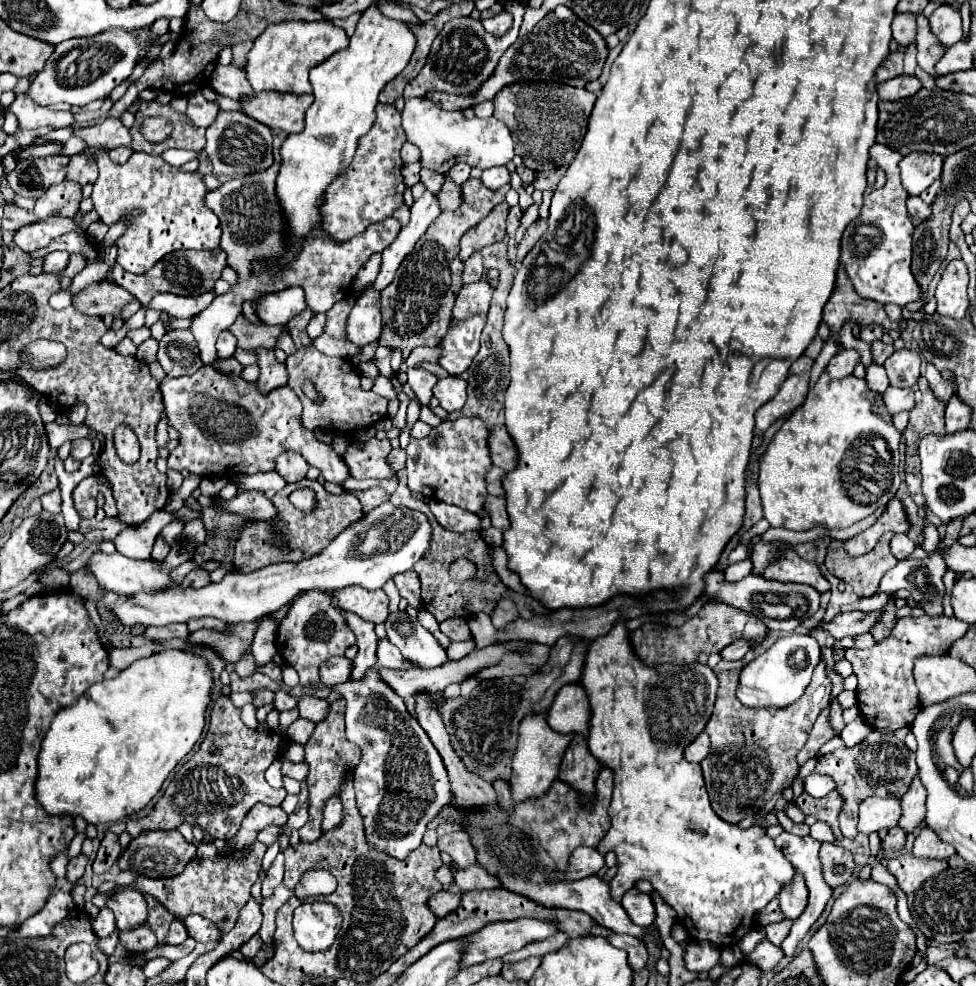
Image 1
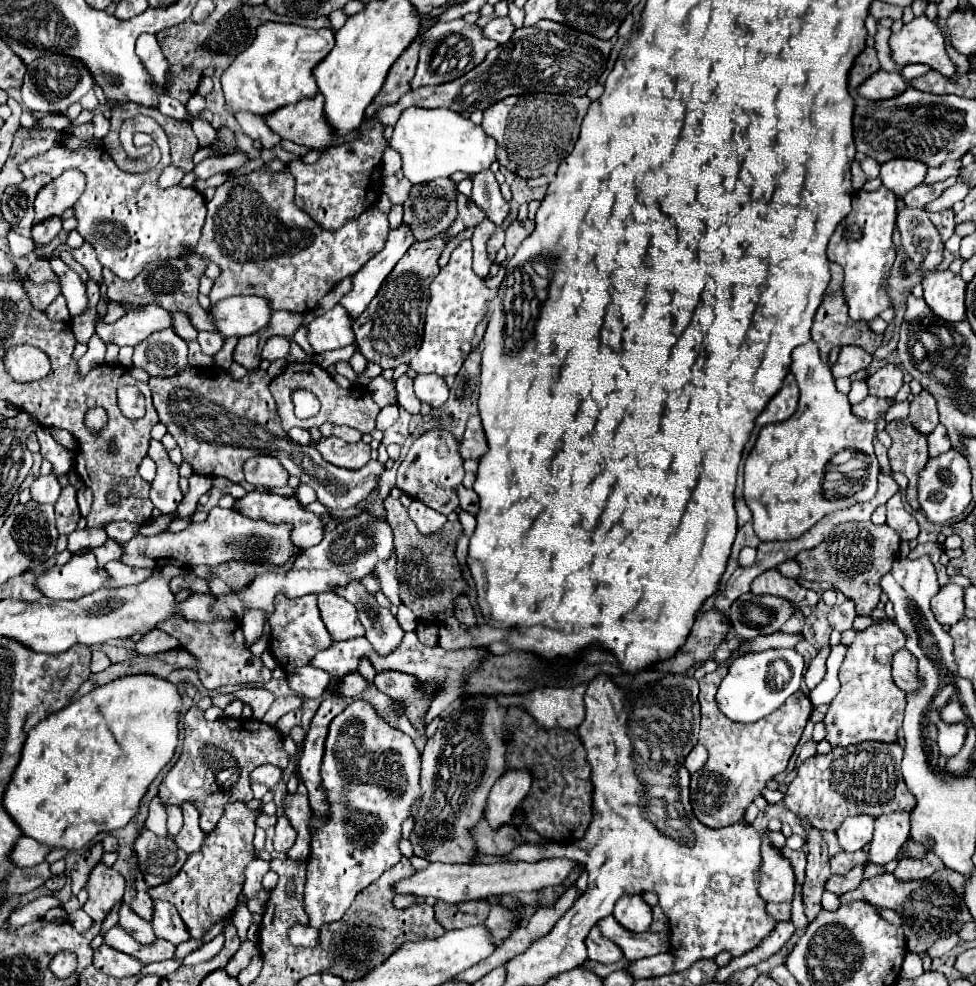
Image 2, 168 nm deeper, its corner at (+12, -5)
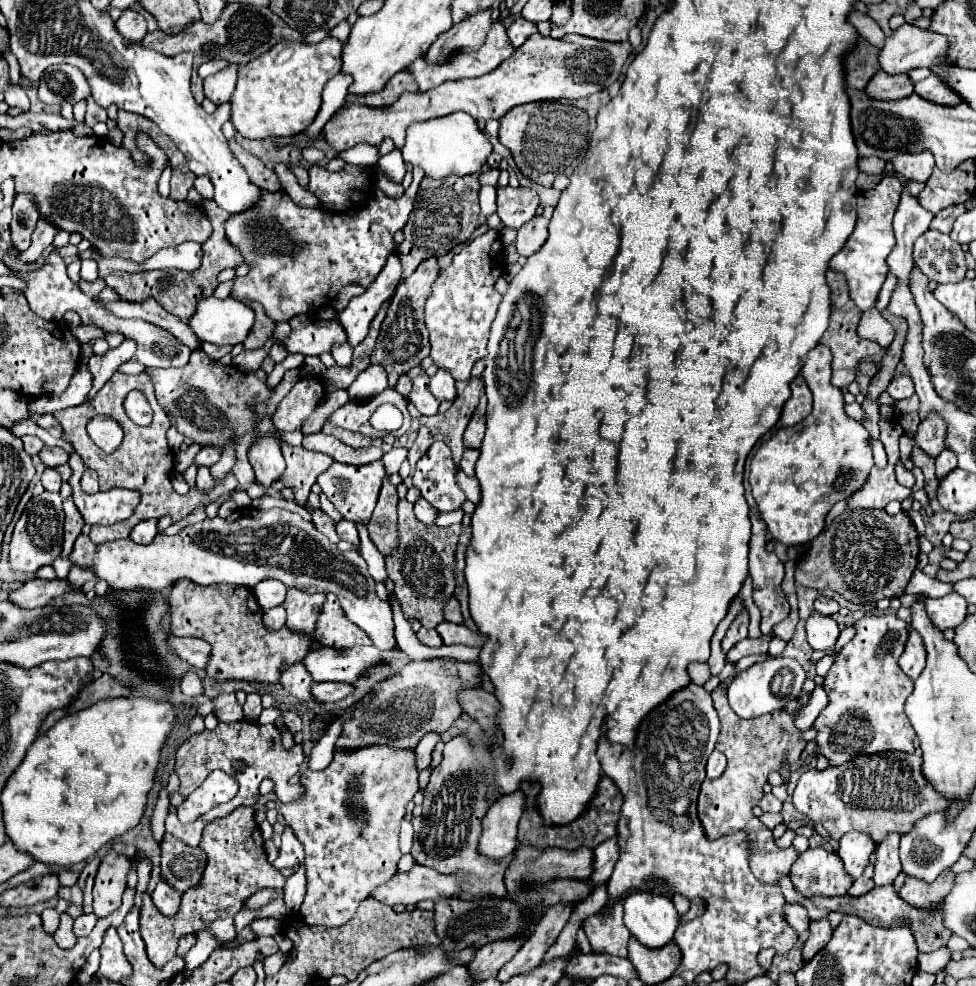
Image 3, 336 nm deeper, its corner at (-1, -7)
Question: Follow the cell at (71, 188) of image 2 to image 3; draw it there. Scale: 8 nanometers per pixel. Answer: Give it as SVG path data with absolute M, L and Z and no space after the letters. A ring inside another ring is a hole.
M40 219L36 229L34 229L34 235L32 235L32 245L20 255L22 261L36 261L40 257L40 253L52 245L54 237L60 233L60 227L52 227L52 223L48 223L48 219Z

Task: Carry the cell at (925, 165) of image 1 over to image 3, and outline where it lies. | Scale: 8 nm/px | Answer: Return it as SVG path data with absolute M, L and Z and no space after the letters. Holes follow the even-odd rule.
M930 151L910 153L910 155L902 153L892 163L894 163L894 171L900 177L906 177L918 183L926 183L934 171L934 155L930 155Z

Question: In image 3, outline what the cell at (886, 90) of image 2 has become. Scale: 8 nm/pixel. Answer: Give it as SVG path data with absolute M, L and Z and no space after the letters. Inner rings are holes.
M878 71L870 83L866 85L866 93L872 99L904 99L914 93L914 85L908 79L908 75L888 75L884 71Z

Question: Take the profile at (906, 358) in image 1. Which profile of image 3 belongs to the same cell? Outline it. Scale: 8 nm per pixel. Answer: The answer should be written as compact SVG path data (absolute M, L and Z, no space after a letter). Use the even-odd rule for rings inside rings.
M908 375L894 377L894 379L890 381L890 385L886 387L886 391L890 393L892 399L908 399L908 397L914 393L912 379L908 379Z

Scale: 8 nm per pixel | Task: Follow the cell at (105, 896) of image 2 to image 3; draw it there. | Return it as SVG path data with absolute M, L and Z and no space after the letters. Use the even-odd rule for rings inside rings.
M112 849L102 859L94 883L94 915L106 917L122 903L122 893L126 891L126 877L130 873L130 859L114 853Z

